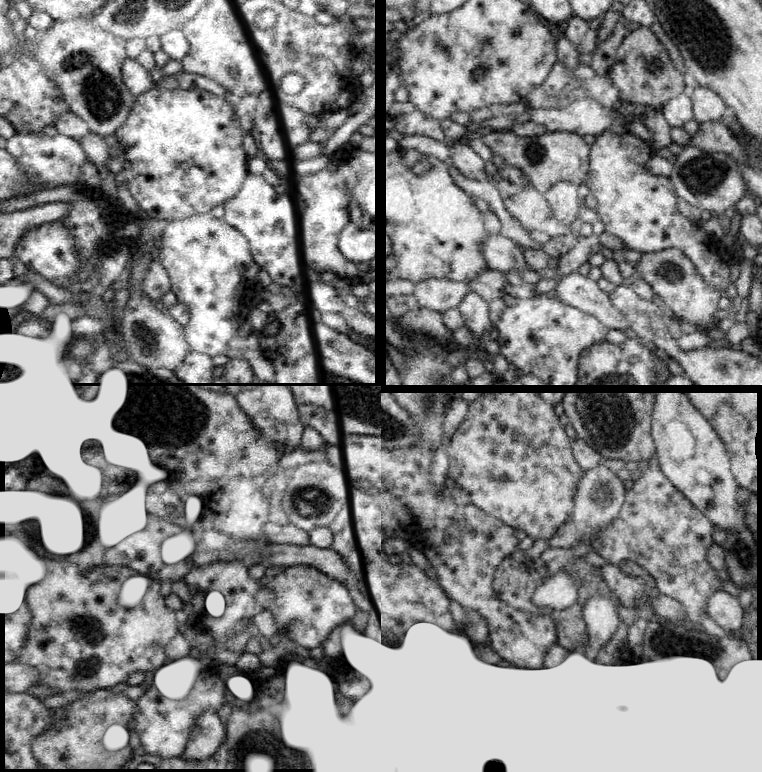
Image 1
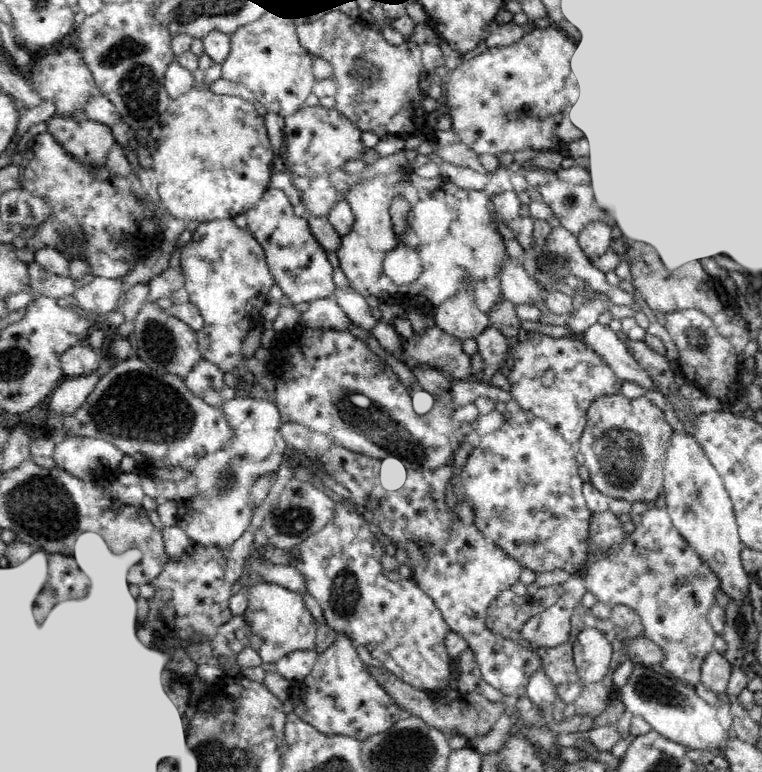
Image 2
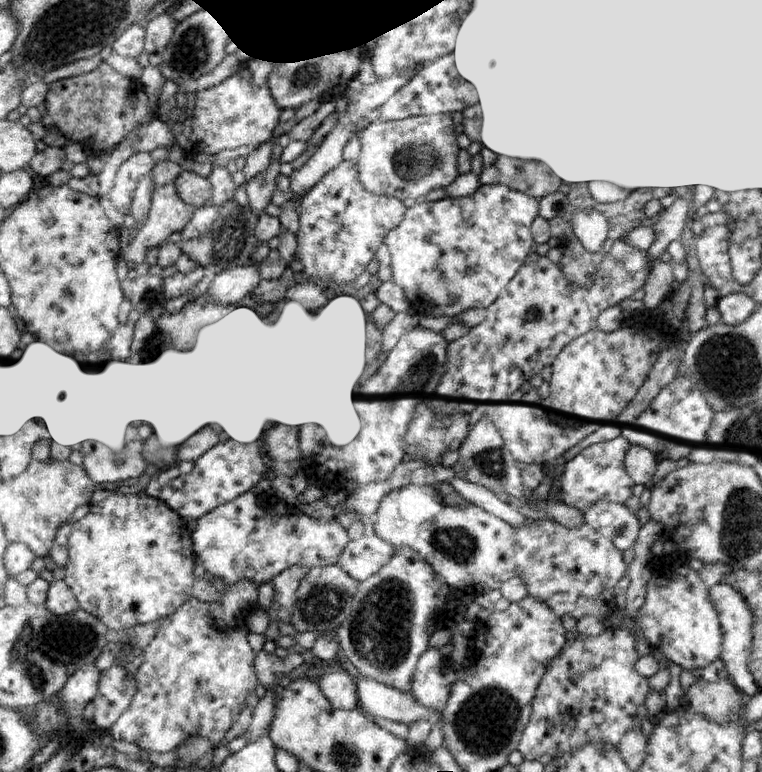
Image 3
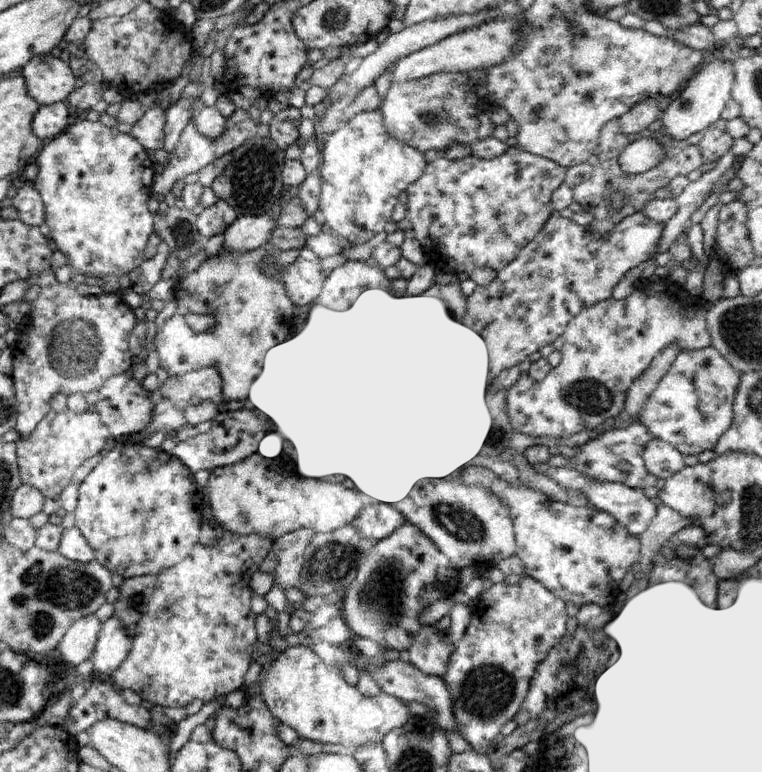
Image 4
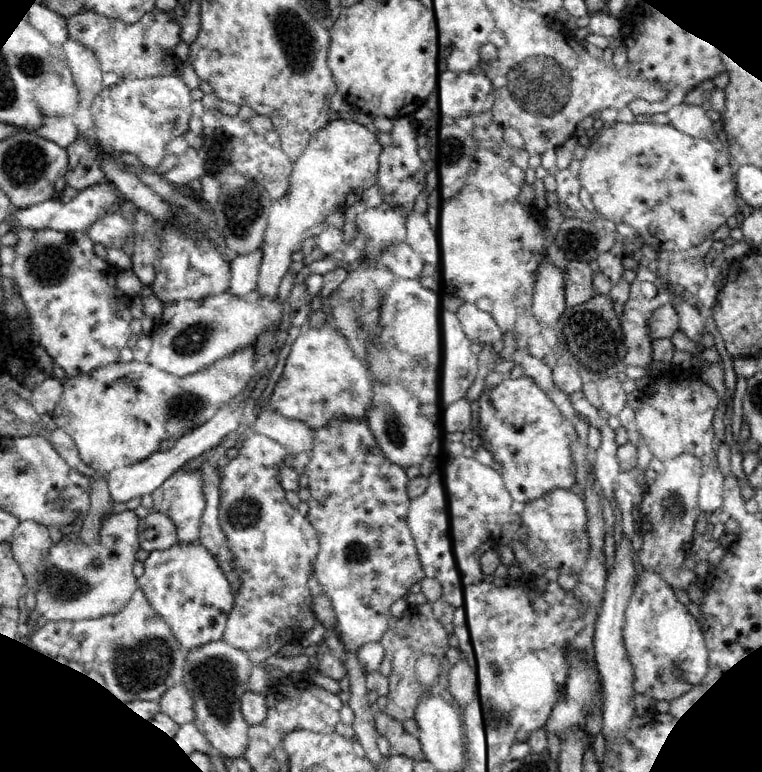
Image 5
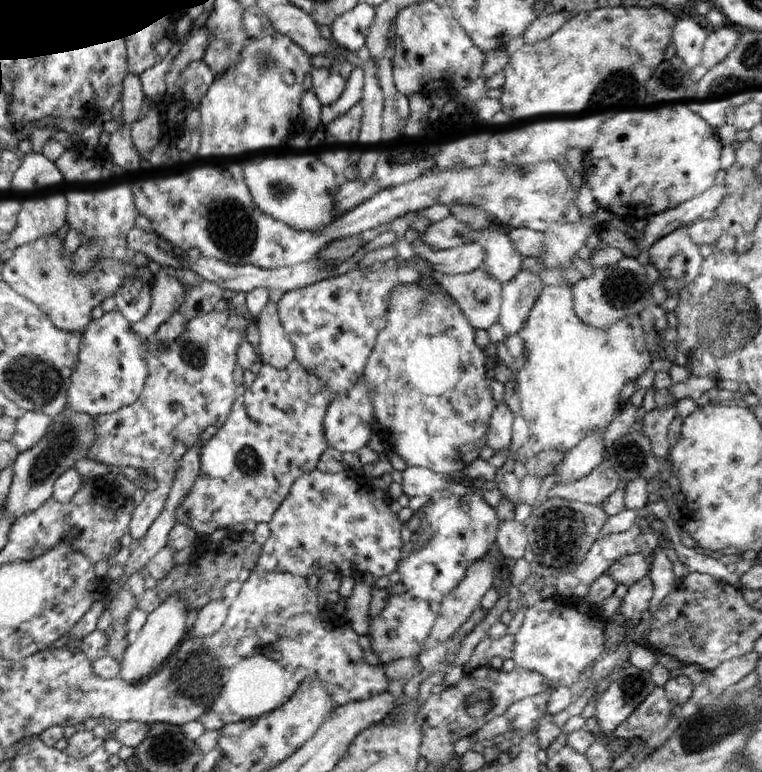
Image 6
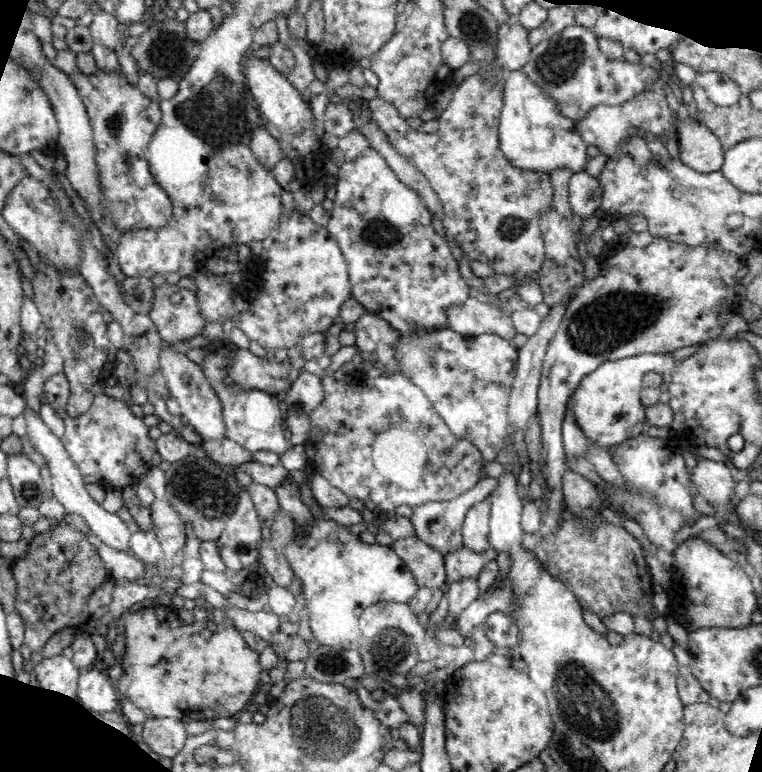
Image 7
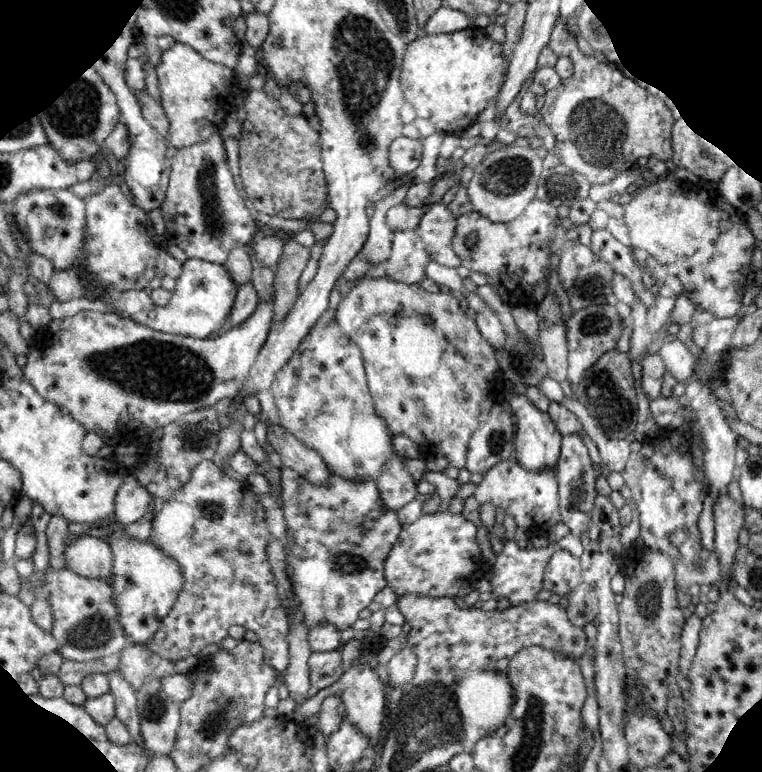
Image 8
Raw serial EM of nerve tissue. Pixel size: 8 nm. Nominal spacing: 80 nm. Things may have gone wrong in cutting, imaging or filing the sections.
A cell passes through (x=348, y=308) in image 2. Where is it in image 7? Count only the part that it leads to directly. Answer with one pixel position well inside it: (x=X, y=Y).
(x=428, y=564)

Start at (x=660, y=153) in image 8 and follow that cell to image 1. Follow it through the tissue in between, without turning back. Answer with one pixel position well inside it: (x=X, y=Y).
(x=319, y=55)

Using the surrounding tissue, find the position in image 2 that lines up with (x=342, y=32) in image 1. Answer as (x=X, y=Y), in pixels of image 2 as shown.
(x=410, y=57)

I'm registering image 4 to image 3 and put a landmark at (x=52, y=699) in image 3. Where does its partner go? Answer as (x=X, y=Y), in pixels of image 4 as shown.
(x=59, y=643)

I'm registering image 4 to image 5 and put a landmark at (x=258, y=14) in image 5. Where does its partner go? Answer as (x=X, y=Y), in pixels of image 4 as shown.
(x=168, y=648)

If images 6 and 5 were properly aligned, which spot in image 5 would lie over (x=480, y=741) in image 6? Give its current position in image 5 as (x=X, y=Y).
(x=703, y=541)

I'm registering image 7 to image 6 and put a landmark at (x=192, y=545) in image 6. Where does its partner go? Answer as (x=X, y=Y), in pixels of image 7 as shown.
(x=339, y=146)

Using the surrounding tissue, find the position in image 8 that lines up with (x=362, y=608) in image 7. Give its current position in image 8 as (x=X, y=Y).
(x=510, y=222)

